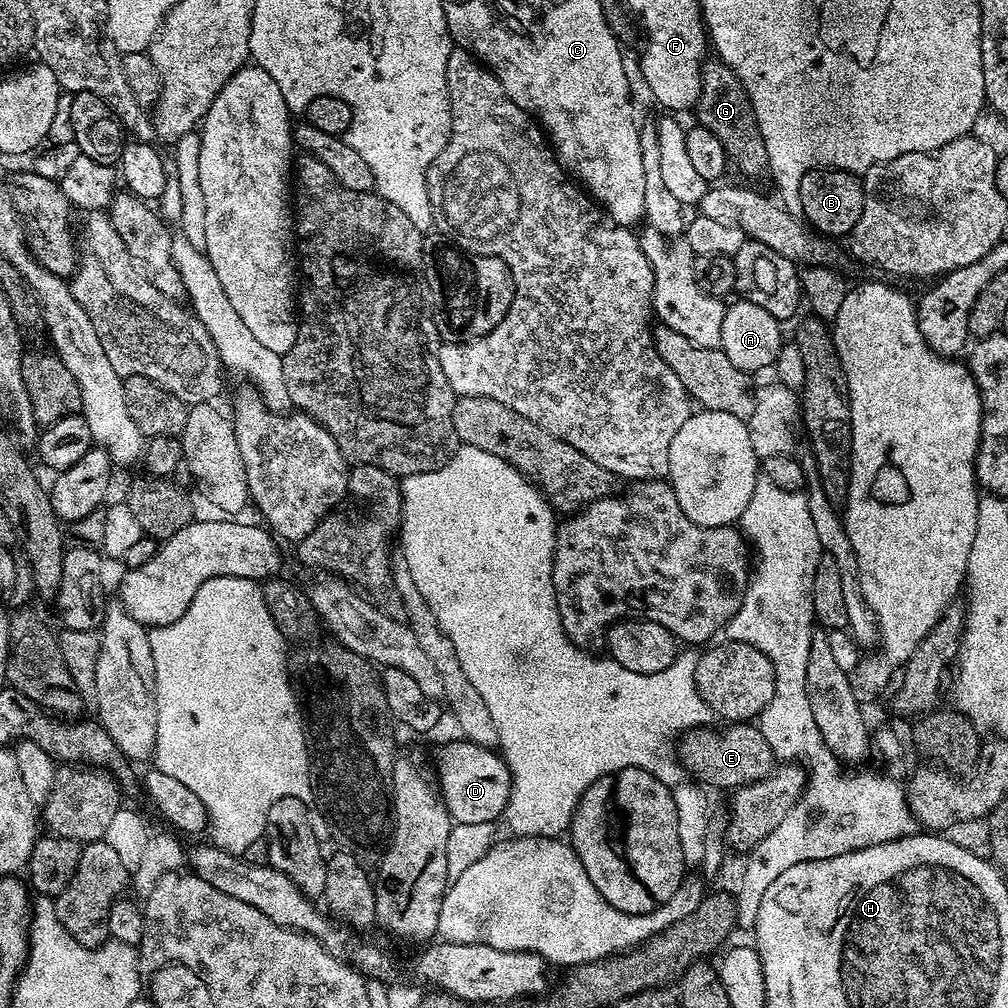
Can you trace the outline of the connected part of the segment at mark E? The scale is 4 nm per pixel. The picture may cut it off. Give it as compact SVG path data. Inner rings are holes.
M732 722L721 732L715 732L712 726L701 726L684 733L678 744L678 760L701 780L696 779L701 785L713 784L727 790L766 778L777 763L776 755L770 750L770 742L766 742L759 727L752 722Z

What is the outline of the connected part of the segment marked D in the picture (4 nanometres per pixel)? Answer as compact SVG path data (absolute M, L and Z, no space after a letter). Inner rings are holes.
M456 738L453 744L444 744L437 750L436 760L440 774L437 774L436 780L441 800L455 823L492 824L503 815L512 792L512 773L501 755L493 749Z

